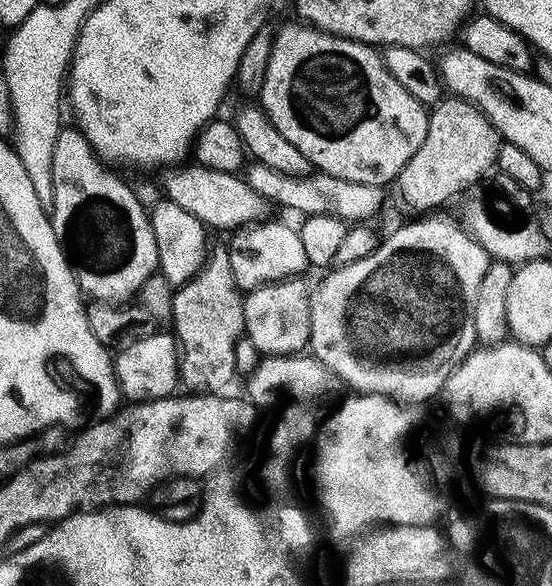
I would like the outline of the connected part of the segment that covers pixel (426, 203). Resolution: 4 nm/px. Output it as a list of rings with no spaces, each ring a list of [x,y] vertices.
[[[458,97],[440,100],[428,114],[425,141],[399,174],[402,197],[417,209],[433,209],[447,202],[496,166],[500,144],[498,131],[470,102]]]

